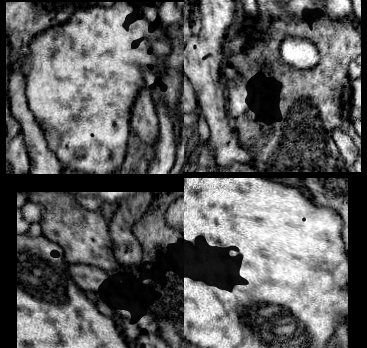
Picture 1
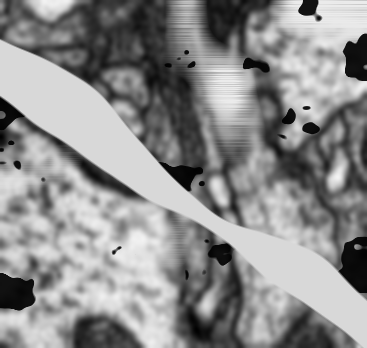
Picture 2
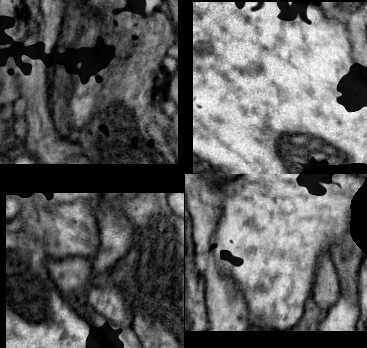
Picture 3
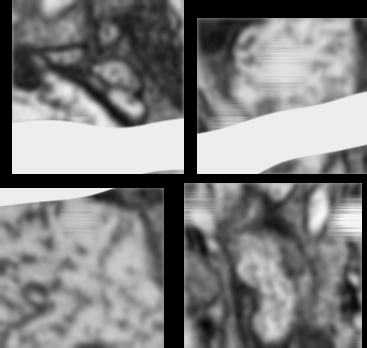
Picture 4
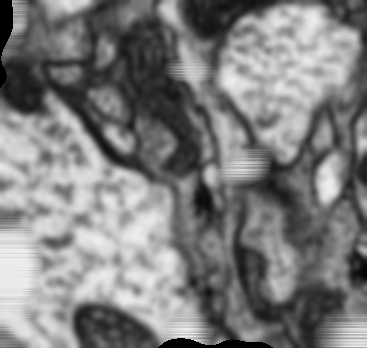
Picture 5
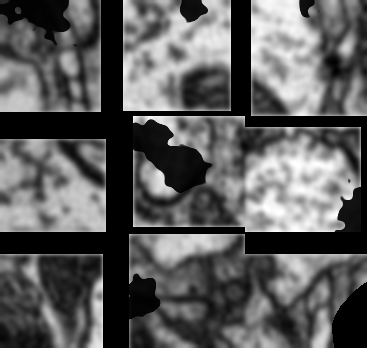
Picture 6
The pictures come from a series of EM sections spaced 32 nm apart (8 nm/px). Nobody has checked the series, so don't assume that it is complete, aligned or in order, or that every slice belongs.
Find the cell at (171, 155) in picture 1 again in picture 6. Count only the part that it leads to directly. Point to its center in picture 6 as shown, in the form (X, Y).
(323, 330)

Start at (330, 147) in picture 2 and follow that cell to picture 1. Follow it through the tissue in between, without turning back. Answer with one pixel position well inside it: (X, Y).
(145, 116)

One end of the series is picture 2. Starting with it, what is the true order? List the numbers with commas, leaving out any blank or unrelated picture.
2, 6, 4, 5, 3, 1

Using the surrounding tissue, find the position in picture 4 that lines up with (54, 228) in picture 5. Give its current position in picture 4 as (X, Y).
(40, 274)

